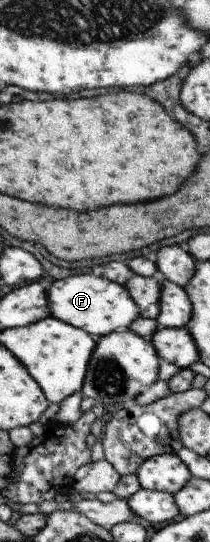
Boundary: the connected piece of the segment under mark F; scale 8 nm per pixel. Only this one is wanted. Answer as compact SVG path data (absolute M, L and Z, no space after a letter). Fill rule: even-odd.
M71 275L61 280L47 280L51 315L74 327L86 330L97 339L118 330L128 330L141 315L140 306L125 286L102 275Z

